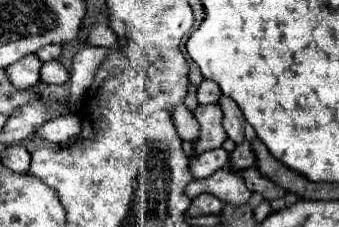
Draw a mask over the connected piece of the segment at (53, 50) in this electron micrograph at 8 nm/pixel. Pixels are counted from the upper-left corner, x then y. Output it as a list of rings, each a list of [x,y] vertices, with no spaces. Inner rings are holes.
[[[46,45],[46,47],[42,47],[40,51],[36,51],[36,55],[38,55],[38,59],[42,59],[44,63],[46,63],[46,61],[52,61],[52,59],[58,59],[58,55],[60,55],[60,45]]]

